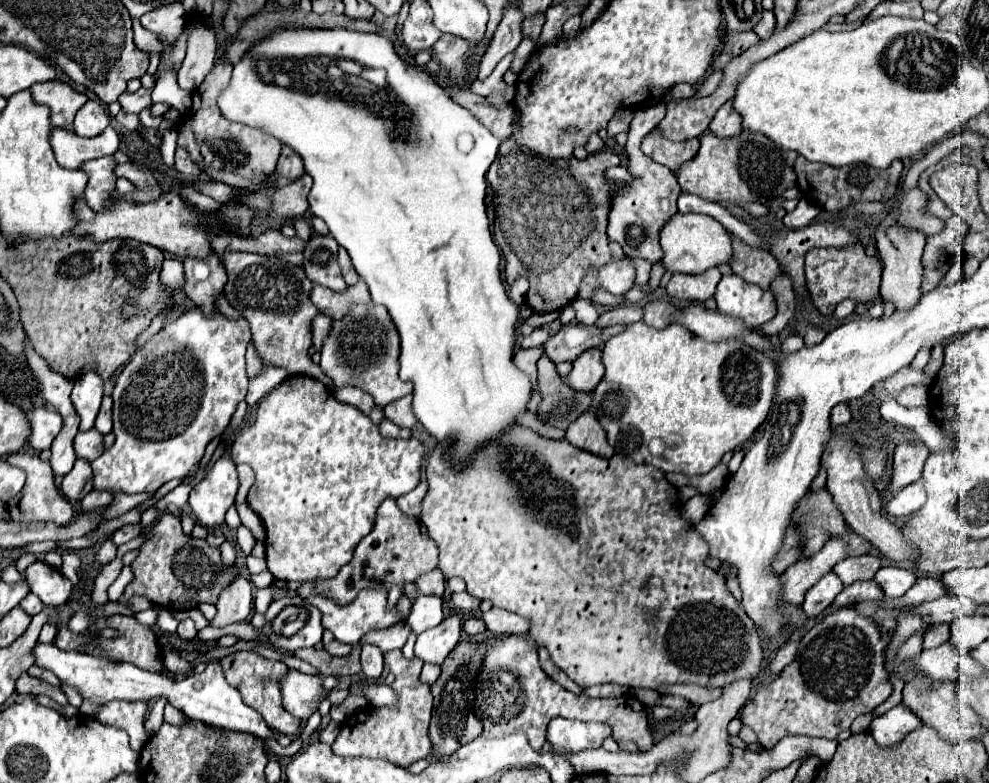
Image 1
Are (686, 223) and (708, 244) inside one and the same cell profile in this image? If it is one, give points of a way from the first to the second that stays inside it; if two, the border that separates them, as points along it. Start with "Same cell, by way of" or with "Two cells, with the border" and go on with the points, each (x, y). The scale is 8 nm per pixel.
Same cell, by way of (703, 223)

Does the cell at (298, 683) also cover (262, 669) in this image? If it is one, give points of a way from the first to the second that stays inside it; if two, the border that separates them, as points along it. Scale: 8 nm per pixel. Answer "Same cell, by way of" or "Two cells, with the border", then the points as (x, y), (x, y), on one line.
Two cells, with the border (288, 670), (278, 681), (282, 703), (285, 710), (295, 716), (295, 718), (298, 718), (303, 724)

